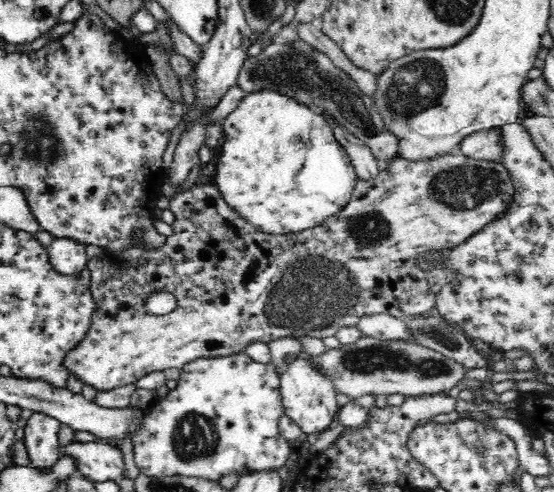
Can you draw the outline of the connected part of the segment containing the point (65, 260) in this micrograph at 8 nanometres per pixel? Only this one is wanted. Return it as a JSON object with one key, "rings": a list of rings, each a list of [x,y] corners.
{"rings":[[[55,237],[49,248],[55,268],[63,274],[79,272],[89,262],[87,243],[83,243],[82,240]]]}

